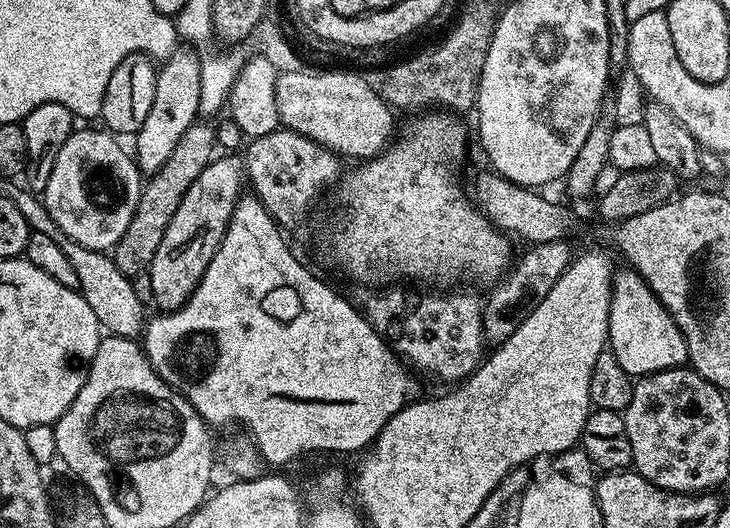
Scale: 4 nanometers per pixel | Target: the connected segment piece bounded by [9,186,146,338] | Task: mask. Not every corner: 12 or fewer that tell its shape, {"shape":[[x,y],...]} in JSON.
{"shape":[[9,198],[32,232],[62,246],[101,329],[139,337],[146,305],[107,251],[72,241],[43,199]]}

